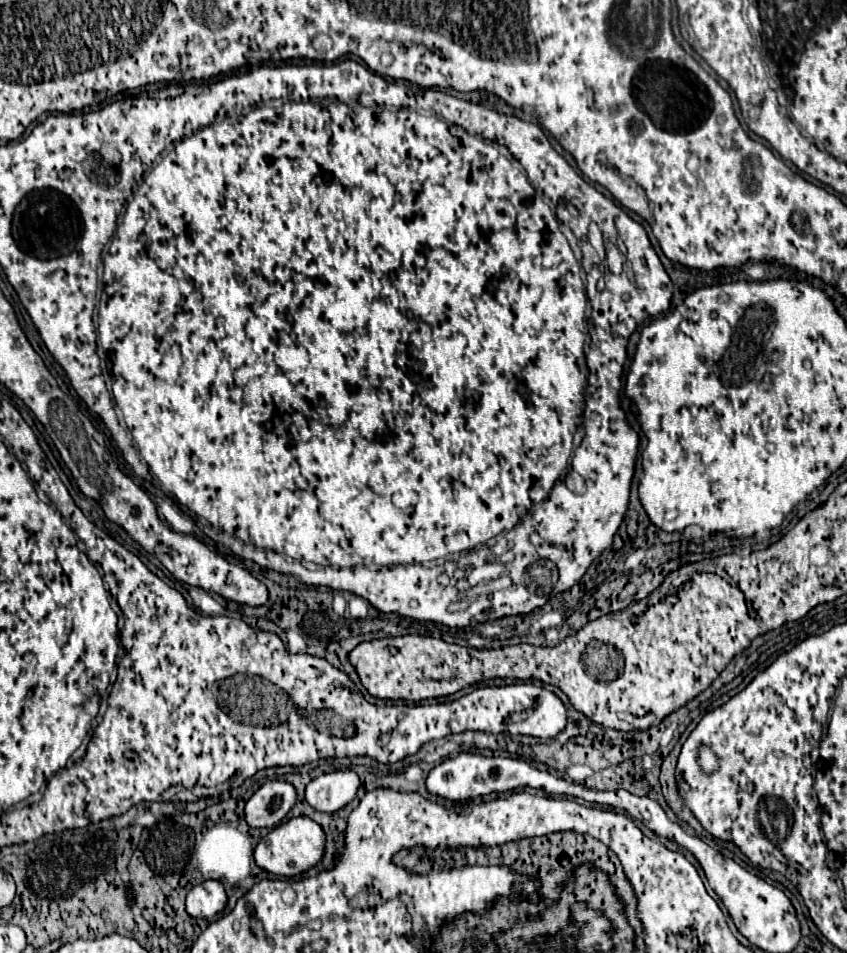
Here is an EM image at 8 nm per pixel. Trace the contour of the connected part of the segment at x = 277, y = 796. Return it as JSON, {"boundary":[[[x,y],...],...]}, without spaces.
{"boundary":[[[270,780],[260,786],[246,802],[246,822],[252,828],[272,828],[292,810],[296,804],[296,788],[288,782]]]}

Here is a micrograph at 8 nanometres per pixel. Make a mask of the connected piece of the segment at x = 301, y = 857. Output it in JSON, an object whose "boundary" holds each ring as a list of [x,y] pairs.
{"boundary":[[[308,816],[290,818],[288,822],[276,826],[268,836],[260,840],[254,849],[254,860],[260,868],[276,874],[276,876],[300,876],[306,870],[310,870],[314,864],[318,864],[326,850],[326,834],[320,824],[316,824]]]}

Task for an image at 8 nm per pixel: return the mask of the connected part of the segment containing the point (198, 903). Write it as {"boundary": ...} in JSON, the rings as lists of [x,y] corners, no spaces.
{"boundary":[[[206,880],[194,886],[186,896],[186,912],[194,918],[214,918],[228,902],[224,884],[220,880]]]}

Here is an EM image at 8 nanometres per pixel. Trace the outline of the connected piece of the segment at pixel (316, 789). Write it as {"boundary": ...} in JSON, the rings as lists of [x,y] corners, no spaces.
{"boundary":[[[336,770],[314,778],[306,786],[306,802],[318,812],[336,812],[354,800],[360,778],[354,770]]]}

